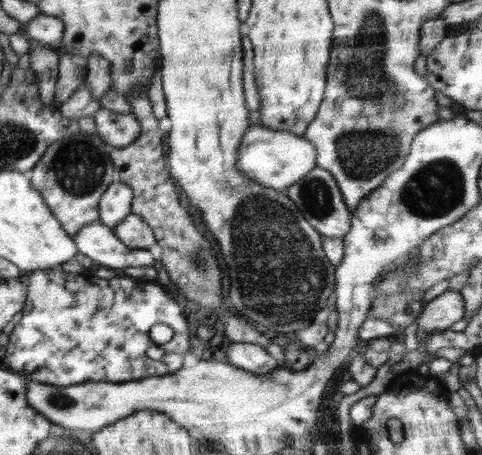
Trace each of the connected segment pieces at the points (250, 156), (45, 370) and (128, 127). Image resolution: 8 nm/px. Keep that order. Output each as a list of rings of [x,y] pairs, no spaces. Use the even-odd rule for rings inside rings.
[[[260,125],[252,126],[240,140],[236,167],[244,171],[246,177],[264,185],[268,189],[283,191],[294,182],[304,178],[316,166],[316,147],[303,135],[284,130],[273,130]]]
[[[62,267],[31,271],[28,273],[27,284],[26,306],[22,307],[15,322],[16,327],[9,335],[10,342],[6,350],[5,362],[10,365],[13,373],[41,384],[70,387],[86,380],[126,382],[165,376],[183,367],[184,357],[190,349],[188,324],[178,303],[160,285],[124,274],[102,279],[88,272],[66,272]],[[158,323],[167,324],[174,331],[174,337],[167,344],[159,345],[164,350],[164,356],[161,361],[154,361],[146,356],[146,350],[156,345],[150,340],[149,333],[154,324]]]
[[[103,107],[92,117],[96,135],[109,147],[127,147],[141,137],[141,125],[132,113],[125,114]]]

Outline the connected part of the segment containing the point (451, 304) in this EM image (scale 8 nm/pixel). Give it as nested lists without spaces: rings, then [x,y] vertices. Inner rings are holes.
[[[447,290],[426,303],[418,317],[418,328],[428,335],[449,332],[449,328],[464,318],[465,302],[456,291]]]

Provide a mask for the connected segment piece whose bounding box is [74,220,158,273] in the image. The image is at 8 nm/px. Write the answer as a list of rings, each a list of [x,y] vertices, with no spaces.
[[[99,220],[82,227],[74,235],[78,249],[91,258],[96,265],[109,267],[119,273],[128,267],[157,266],[158,261],[148,248],[130,248],[118,240],[109,225]]]

